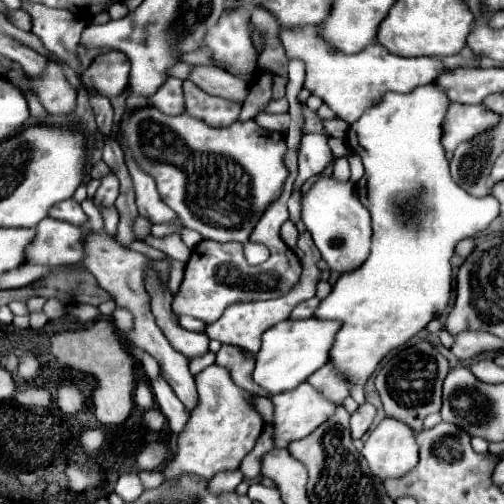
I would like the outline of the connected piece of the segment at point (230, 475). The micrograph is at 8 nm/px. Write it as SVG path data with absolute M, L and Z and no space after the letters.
M234 469L234 471L220 471L218 475L214 475L214 479L210 479L210 491L214 491L214 493L228 493L228 491L234 491L242 481L244 481L244 475L238 469Z

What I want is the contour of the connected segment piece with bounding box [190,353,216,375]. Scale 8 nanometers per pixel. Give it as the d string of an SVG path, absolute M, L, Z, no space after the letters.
M206 353L204 357L202 357L202 355L200 355L200 357L194 357L194 359L190 359L190 371L196 375L196 373L200 373L202 369L206 369L210 363L214 363L214 359L216 359L214 353Z

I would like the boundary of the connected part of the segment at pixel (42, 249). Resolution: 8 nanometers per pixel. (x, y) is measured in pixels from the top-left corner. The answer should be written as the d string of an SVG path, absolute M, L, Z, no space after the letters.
M42 219L36 227L36 237L26 249L26 263L36 265L74 265L84 257L84 235L78 225Z

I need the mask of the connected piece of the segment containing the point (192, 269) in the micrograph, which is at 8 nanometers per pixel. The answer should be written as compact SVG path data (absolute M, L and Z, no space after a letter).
M288 148L286 151L285 165L289 171L288 179L282 187L282 195L270 203L270 209L264 211L262 219L256 223L250 241L252 243L262 243L270 249L270 259L264 261L262 265L248 265L244 259L242 243L214 243L214 241L202 241L192 249L192 255L184 267L184 281L180 285L180 291L176 293L172 301L174 313L184 313L192 315L196 319L202 319L206 325L214 323L218 317L222 316L224 309L230 303L240 303L240 301L260 301L260 299L276 299L280 295L286 295L286 291L292 289L292 285L300 279L302 265L294 251L286 247L286 243L280 239L280 225L288 221L288 207L286 201L291 195L292 181L298 175L298 153Z

